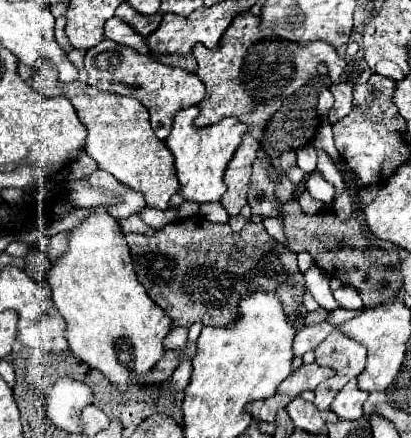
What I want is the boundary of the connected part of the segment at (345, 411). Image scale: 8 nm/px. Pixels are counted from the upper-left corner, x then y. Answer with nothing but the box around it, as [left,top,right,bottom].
[331,381,367,419]

